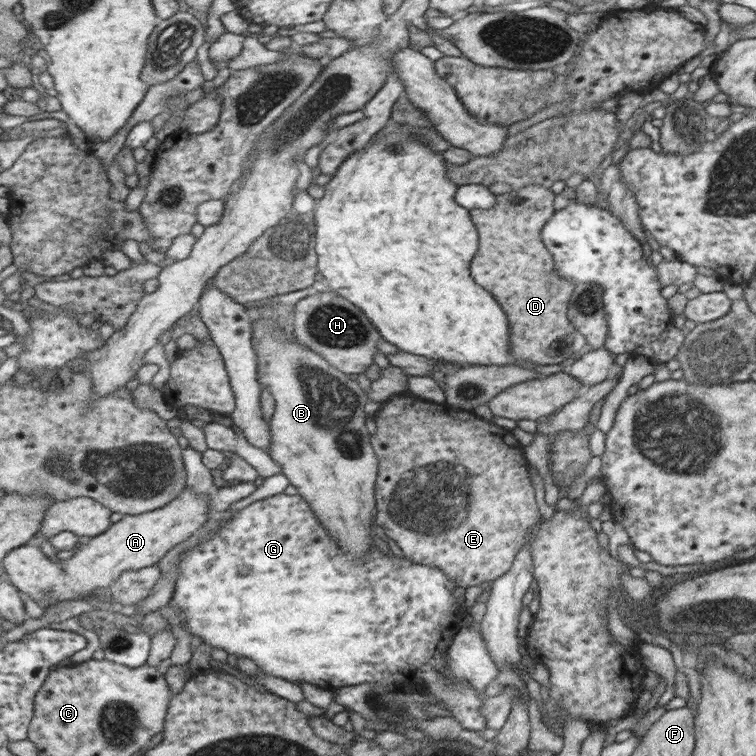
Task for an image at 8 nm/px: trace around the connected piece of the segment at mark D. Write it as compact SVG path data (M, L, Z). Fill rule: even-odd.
M540 184L524 186L513 193L496 195L496 205L489 210L475 209L472 212L472 220L480 234L480 248L470 264L470 274L484 290L492 294L492 286L496 286L496 300L500 302L502 310L508 316L510 324L510 354L516 360L530 360L538 365L555 365L564 362L567 358L581 354L586 337L568 320L568 302L574 290L574 284L566 278L560 278L556 274L556 266L552 256L548 254L548 248L544 246L540 238L540 230L548 220L555 214L553 208L555 194L551 188Z

